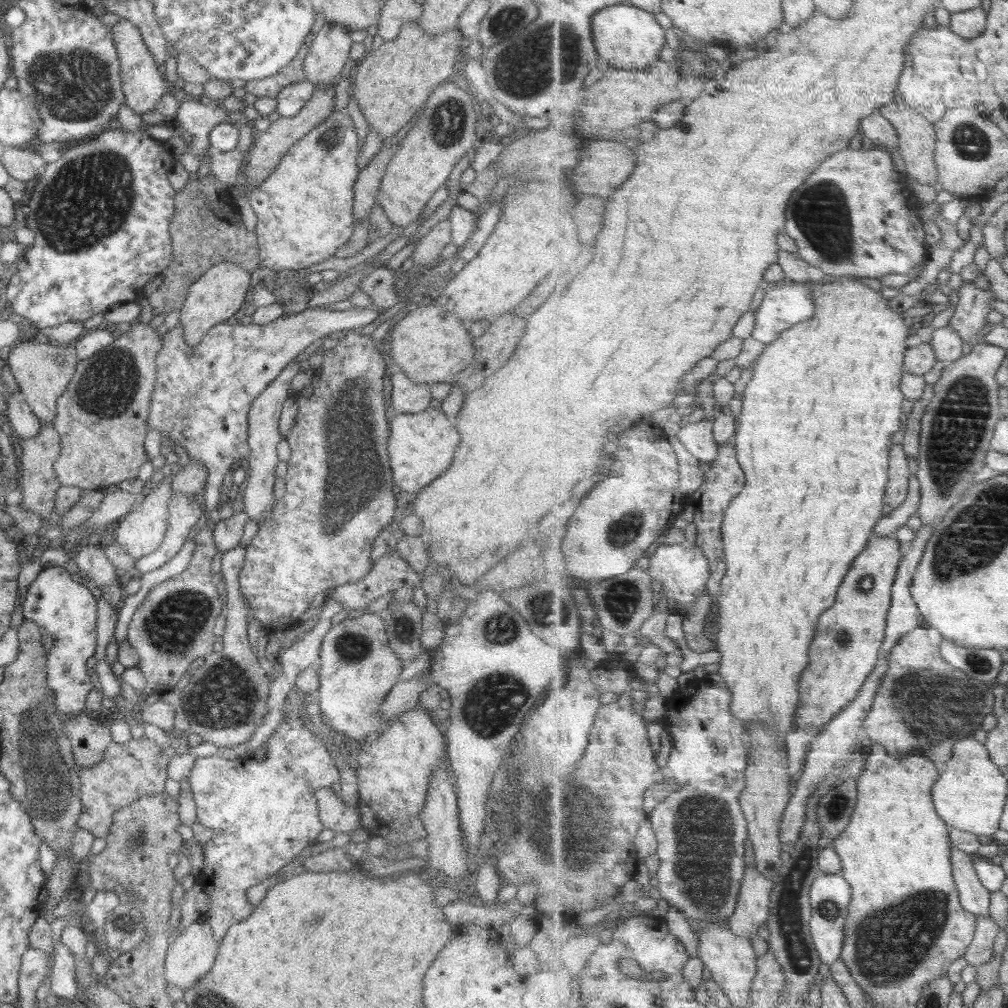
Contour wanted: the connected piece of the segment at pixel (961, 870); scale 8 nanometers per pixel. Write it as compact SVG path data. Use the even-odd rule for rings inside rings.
M954 846L953 861L962 905L978 917L992 916L993 892L986 888L979 877L973 863L973 854Z

